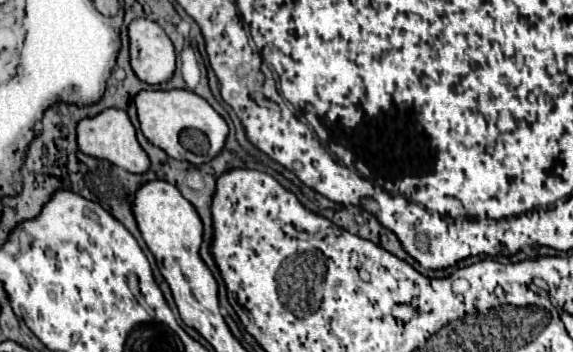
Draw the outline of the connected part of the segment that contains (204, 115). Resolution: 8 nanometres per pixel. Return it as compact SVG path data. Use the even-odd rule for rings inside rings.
M190 89L140 91L134 95L134 105L144 137L172 159L200 165L212 161L224 147L228 135L226 121L200 95Z

